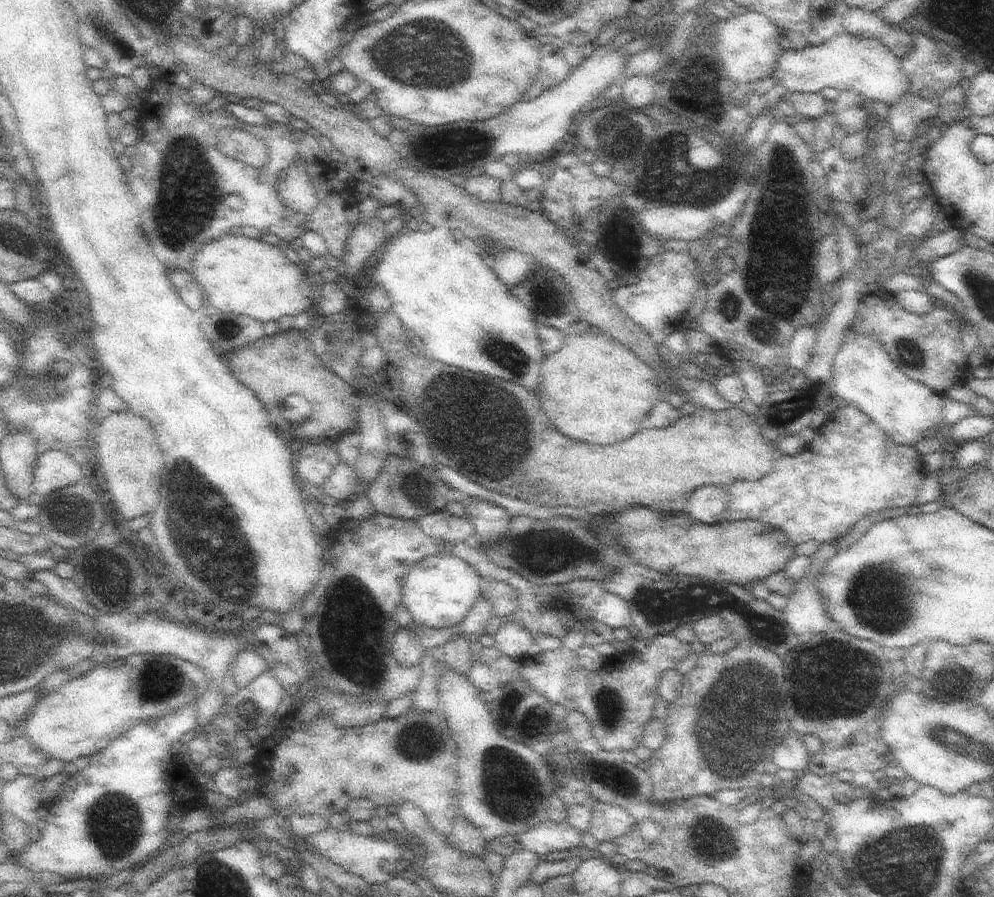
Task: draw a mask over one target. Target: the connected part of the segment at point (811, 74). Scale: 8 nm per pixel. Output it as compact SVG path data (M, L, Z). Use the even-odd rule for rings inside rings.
M842 32L835 39L820 45L809 45L800 50L783 50L775 62L770 76L789 91L820 93L823 88L832 87L838 91L852 90L863 94L868 100L879 100L890 106L906 94L908 81L898 58L885 44L876 39L861 39L848 32Z

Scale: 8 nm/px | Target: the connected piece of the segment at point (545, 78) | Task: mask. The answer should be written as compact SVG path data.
M552 44L543 46L537 82L545 90L555 88L558 84L565 82L573 70L574 68L568 64L565 54L560 48L554 47Z

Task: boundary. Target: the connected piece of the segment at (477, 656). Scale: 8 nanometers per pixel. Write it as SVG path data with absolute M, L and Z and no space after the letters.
M479 641L469 644L472 671L469 680L478 691L496 693L518 673L518 664L496 647L486 648Z

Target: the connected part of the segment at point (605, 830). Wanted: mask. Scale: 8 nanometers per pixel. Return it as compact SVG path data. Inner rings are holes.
M597 801L589 834L598 840L598 843L613 842L616 838L630 834L635 825L634 818L620 806Z

